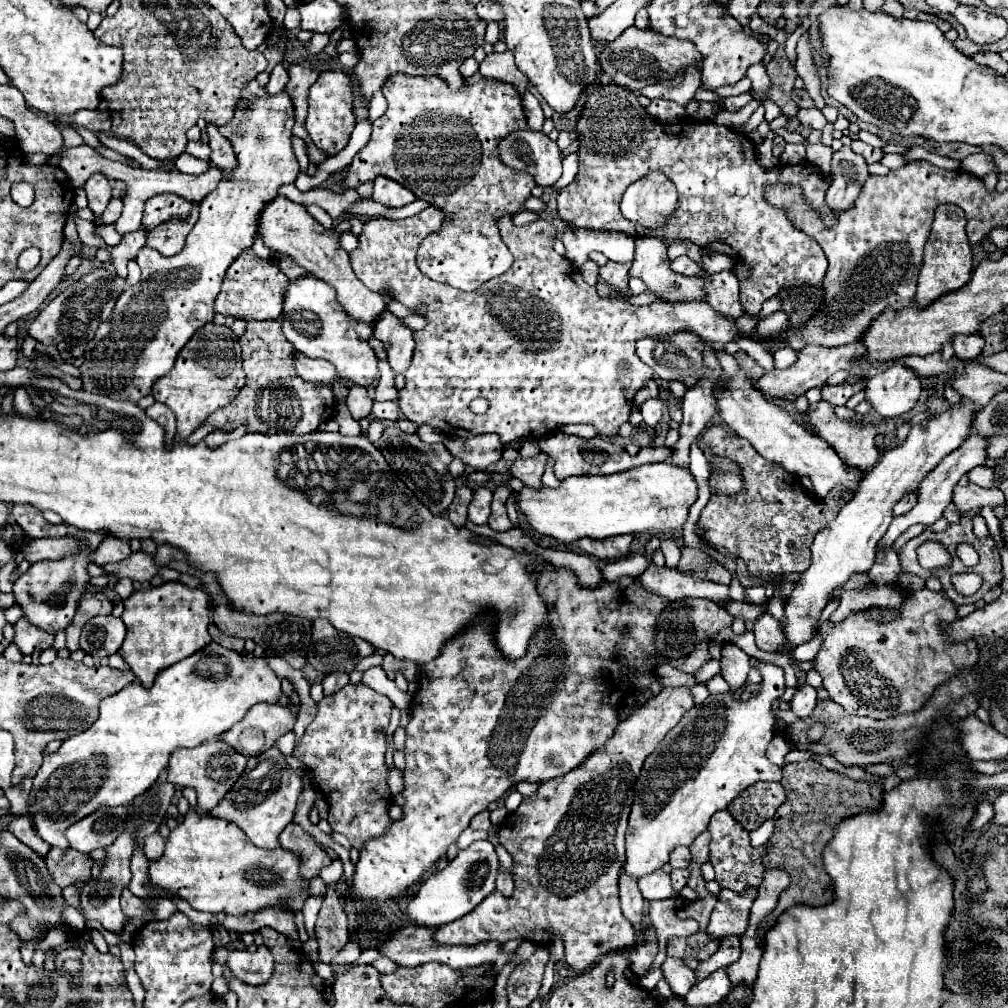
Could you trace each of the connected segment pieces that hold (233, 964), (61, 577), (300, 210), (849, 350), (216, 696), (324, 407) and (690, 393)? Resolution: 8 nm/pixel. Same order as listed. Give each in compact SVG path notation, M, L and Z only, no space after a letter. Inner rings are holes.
M258 946L256 950L232 950L228 968L242 982L262 986L272 978L272 954L266 946Z
M82 538L78 540L78 544L80 544L80 552L72 552L72 556L62 556L60 560L34 562L30 566L30 570L14 582L16 602L22 606L24 618L28 622L32 622L44 630L50 630L50 632L64 630L72 622L80 596L84 596L88 592L86 586L90 582L90 574L86 568L90 564L92 548Z
M278 196L272 200L272 204L264 206L264 212L260 212L260 228L256 230L256 236L262 238L264 246L288 254L296 264L306 268L312 276L324 280L332 288L336 288L336 298L340 300L342 308L356 320L366 322L368 326L374 326L378 316L382 314L384 300L378 292L372 292L366 288L354 274L350 262L348 262L348 252L344 252L338 246L338 232L324 228L314 216L306 212L302 204L290 202L284 196Z
M808 344L804 346L800 352L798 352L798 360L790 366L790 368L784 368L784 370L770 370L766 372L764 376L760 376L758 380L754 380L758 392L762 392L768 400L780 400L780 398L786 398L786 396L802 396L806 390L810 388L820 388L824 386L824 382L828 380L828 376L832 376L834 372L838 370L846 370L850 372L850 376L874 376L878 372L882 372L888 364L880 366L880 368L872 368L870 372L860 372L856 368L852 368L848 362L852 358L858 358L862 356L864 352L864 346L862 344L848 344L848 346L838 346L838 348L824 348L824 346L816 346L816 344Z
M210 642L192 656L172 664L170 668L164 668L156 676L156 682L150 690L140 682L128 684L120 692L100 702L100 716L86 732L64 740L58 754L44 758L40 770L34 776L34 786L30 792L30 812L34 814L38 836L50 846L68 848L64 830L70 824L92 814L100 806L130 804L138 794L146 792L156 782L162 768L168 766L172 750L180 746L194 748L206 740L216 740L226 732L226 728L232 728L236 722L240 722L248 708L252 708L256 702L278 702L278 698L280 678L272 672L264 658L250 658L216 642Z
M248 320L246 332L238 338L238 344L242 346L242 368L246 372L246 384L230 404L204 420L204 426L238 428L244 424L248 432L256 434L308 434L314 432L318 424L324 422L324 418L328 420L334 416L336 404L332 386L310 384L296 376L296 368L292 364L296 352L282 334L278 320Z
M696 384L696 388L688 388L684 394L684 420L680 424L680 442L672 446L674 456L672 464L688 466L688 450L698 434L702 434L702 424L708 424L714 416L720 414L716 408L716 400L712 400L712 392L708 392L708 384Z

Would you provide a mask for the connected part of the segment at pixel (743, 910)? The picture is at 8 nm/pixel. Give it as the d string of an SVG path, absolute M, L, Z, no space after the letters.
M722 888L718 894L718 904L710 916L708 934L712 938L726 938L732 934L742 936L746 932L750 908L758 896L756 888L746 888L746 892L732 892Z

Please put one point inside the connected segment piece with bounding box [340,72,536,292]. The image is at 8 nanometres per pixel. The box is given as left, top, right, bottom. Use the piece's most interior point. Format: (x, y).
(440, 144)

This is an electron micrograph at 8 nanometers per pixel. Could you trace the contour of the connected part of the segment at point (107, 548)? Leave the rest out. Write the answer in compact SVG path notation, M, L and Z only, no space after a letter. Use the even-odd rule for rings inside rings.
M106 536L104 542L94 552L94 562L98 566L106 566L106 564L116 564L116 562L124 560L126 556L130 556L128 540L120 540L116 536Z

